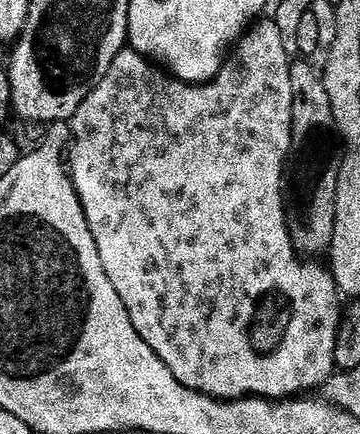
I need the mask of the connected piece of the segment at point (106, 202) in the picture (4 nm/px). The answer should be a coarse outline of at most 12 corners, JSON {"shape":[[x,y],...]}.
{"shape":[[120,50],[66,167],[129,325],[183,387],[334,374],[297,255],[290,58],[206,83]]}

